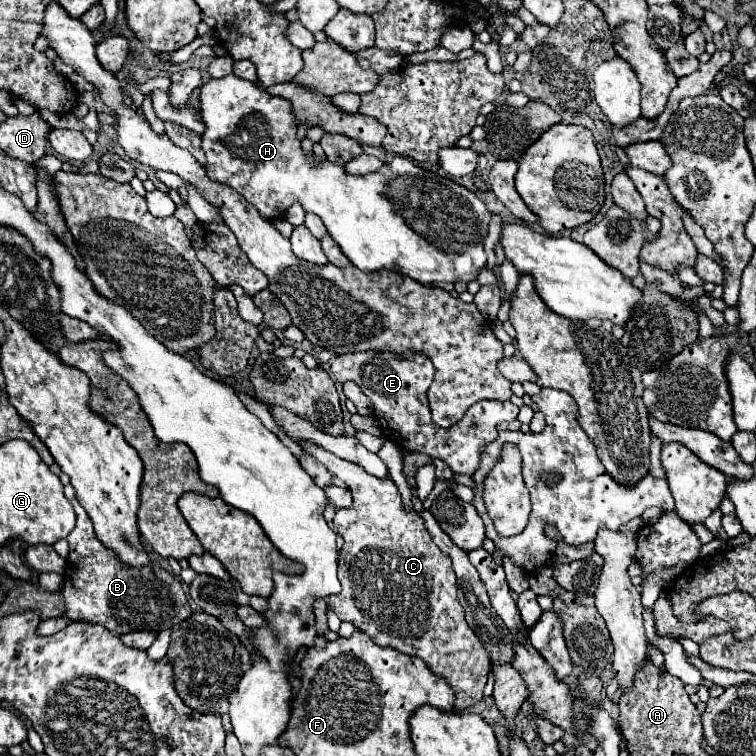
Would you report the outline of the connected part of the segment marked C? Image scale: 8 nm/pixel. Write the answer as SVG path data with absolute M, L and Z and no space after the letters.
M300 441L300 447L310 453L312 457L316 457L320 463L326 465L326 469L330 473L334 473L340 481L344 481L344 485L350 489L352 493L352 505L348 509L338 509L336 511L336 517L334 517L334 529L336 533L342 535L344 539L344 547L340 551L340 559L338 559L338 579L342 586L342 593L336 595L336 597L330 597L328 603L334 603L336 607L336 615L340 617L340 621L350 621L352 625L356 625L358 631L364 631L376 645L382 645L382 647L392 647L400 653L406 653L406 655L414 655L414 657L420 657L436 675L444 677L448 681L448 685L452 687L456 699L454 699L454 711L462 711L462 709L468 709L472 705L476 705L480 699L482 699L482 691L484 691L484 685L488 681L488 671L490 671L490 653L484 649L484 645L480 643L478 635L468 627L466 619L464 619L464 611L462 611L462 605L458 603L456 599L456 575L450 567L450 559L446 559L446 555L442 555L442 551L438 551L438 547L434 547L434 541L426 535L426 527L422 525L422 519L418 517L416 511L404 511L402 507L402 499L398 497L398 487L394 485L392 479L380 479L380 477L374 477L370 473L366 473L362 467L358 467L356 463L350 463L350 461L344 461L344 459L338 459L336 455L330 455L326 449L314 445L314 443L302 443Z

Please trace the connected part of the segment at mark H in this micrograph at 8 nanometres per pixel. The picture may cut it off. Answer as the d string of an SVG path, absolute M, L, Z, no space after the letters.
M236 75L210 79L206 85L202 85L200 111L206 123L202 149L206 153L206 171L210 179L236 189L258 209L264 219L278 219L278 211L284 213L294 201L300 201L306 211L320 215L332 239L358 269L390 269L408 275L422 285L440 281L468 283L478 277L482 267L486 267L484 239L490 211L486 209L484 201L466 187L426 171L406 157L394 157L390 163L384 163L382 173L368 173L362 177L346 175L342 167L328 161L312 165L314 155L306 155L300 147L300 141L296 139L296 123L290 103L268 95L260 85Z

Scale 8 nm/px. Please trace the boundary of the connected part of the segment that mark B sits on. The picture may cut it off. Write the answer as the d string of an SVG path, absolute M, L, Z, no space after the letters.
M76 499L72 501L72 507L78 519L76 527L66 537L70 545L70 555L62 587L62 595L68 607L68 619L98 623L108 631L122 635L142 629L158 633L162 629L172 629L176 623L182 623L190 617L190 603L176 575L166 571L156 561L150 561L148 565L142 565L138 569L122 563L114 551L98 541L84 507Z

